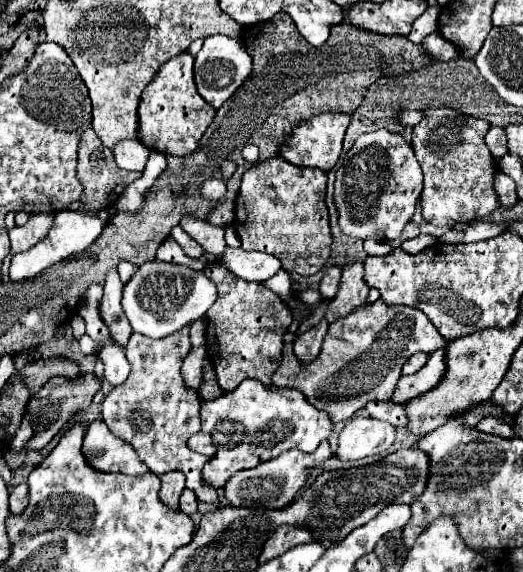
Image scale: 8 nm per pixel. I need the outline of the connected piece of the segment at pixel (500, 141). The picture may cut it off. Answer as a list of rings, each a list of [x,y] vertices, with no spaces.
[[[497,126],[493,130],[489,130],[487,136],[485,136],[485,144],[495,158],[501,158],[503,154],[507,154],[507,134],[505,134],[505,130],[497,128]]]

